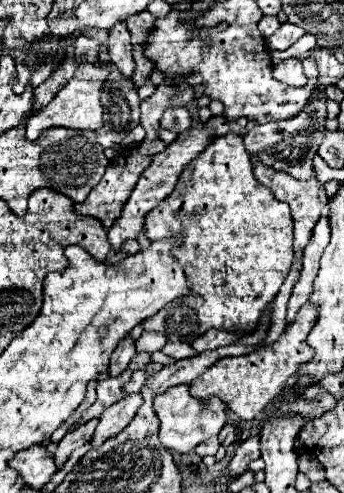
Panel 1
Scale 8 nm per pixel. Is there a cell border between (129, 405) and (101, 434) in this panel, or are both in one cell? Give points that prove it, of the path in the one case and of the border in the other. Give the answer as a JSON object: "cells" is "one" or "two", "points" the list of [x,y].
{"cells":"one","points":[[116,420]]}

